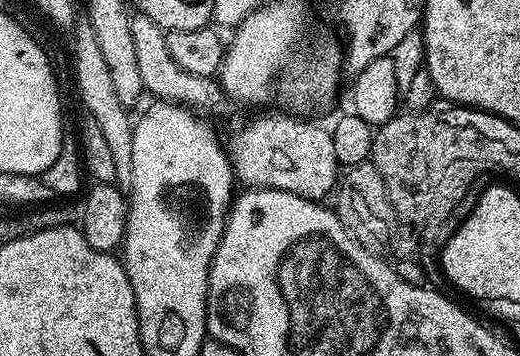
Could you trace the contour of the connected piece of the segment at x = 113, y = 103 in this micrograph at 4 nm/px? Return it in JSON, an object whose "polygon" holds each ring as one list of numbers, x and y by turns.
{"polygon":[[88,22,78,23,76,32,77,37,73,40,73,76,77,79,77,96,81,99,82,106,89,111,88,119,99,122,99,130,103,130,103,138,107,141,107,147,111,149,111,158,115,161,117,180,127,182,133,176,131,142,134,121,131,119,130,109,125,108,115,94,115,86,111,82,111,70,107,70,103,50,99,50,99,42,95,42,92,26]]}

